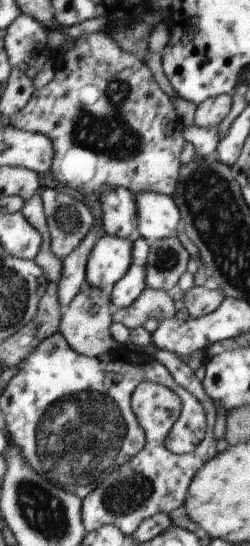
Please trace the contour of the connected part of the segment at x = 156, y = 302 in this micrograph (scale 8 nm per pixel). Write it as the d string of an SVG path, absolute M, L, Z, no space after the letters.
M144 288L142 295L130 307L113 311L114 323L121 323L132 330L139 328L148 318L158 322L174 318L179 306L171 293L164 289Z

